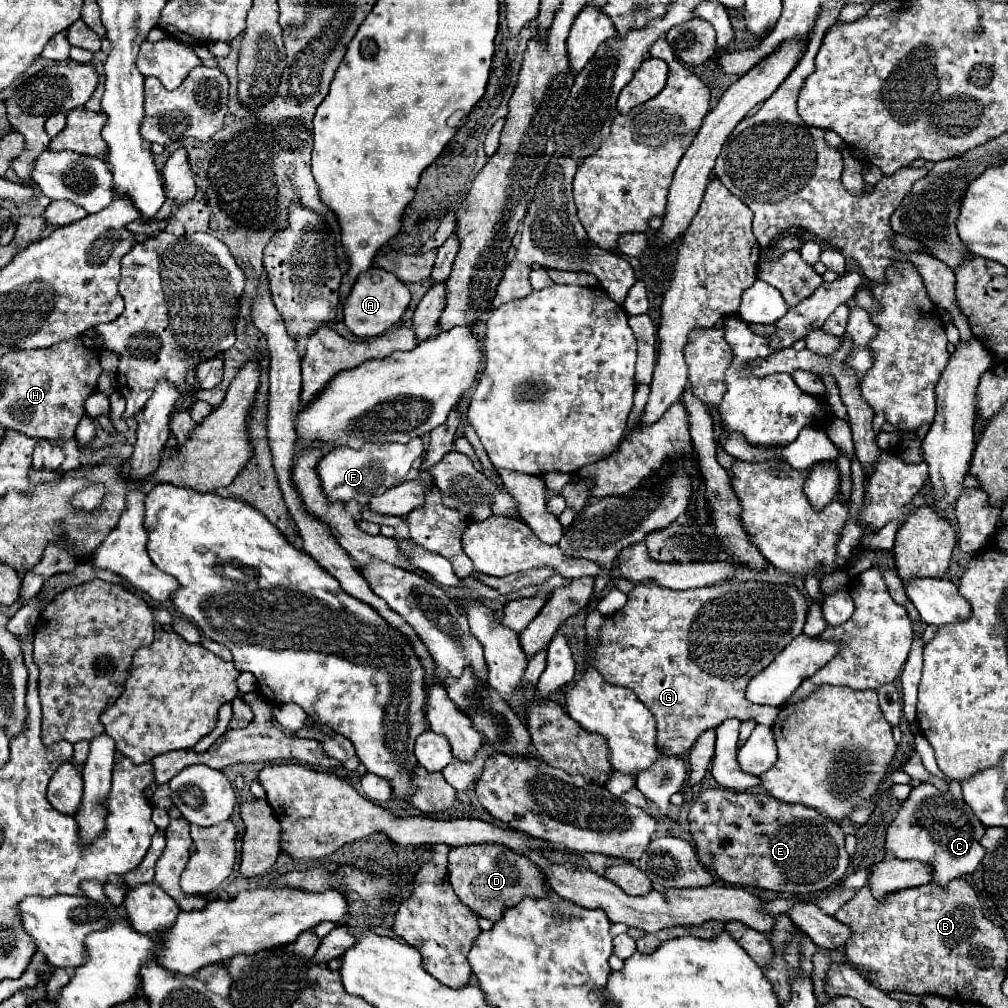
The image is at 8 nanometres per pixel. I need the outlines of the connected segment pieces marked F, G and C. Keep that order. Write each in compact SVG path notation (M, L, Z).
M420 437L410 439L404 445L402 443L392 443L392 445L366 443L360 451L352 451L350 447L340 447L320 459L320 463L316 465L316 473L320 479L320 487L330 503L358 501L362 505L368 505L372 497L382 495L386 489L402 483L412 463L418 461L422 453L426 453L426 449Z
M726 581L722 585L700 587L700 589L686 589L686 591L672 591L672 589L656 587L656 583L636 585L636 589L628 595L628 603L622 609L622 617L620 617L620 611L616 615L612 615L612 617L606 617L604 627L600 629L600 645L598 645L596 653L594 653L594 665L596 665L596 669L602 673L602 677L608 683L630 687L638 695L638 699L652 711L652 715L656 717L656 723L658 723L658 747L666 755L684 755L694 745L694 741L698 739L698 735L702 731L714 729L720 723L724 723L726 719L734 719L734 717L740 719L740 721L754 719L756 723L768 725L768 727L774 723L774 719L778 715L776 713L778 709L750 703L744 697L744 691L746 691L746 685L750 683L750 679L756 673L760 673L768 663L772 663L774 657L794 637L798 637L802 633L802 627L804 627L804 621L806 621L806 611L808 611L808 603L806 603L806 599L802 597L802 593L796 587L778 587L778 585L772 585L772 583L756 583L756 581L750 581L750 583L732 583L732 581Z
M920 783L918 787L912 789L910 797L902 803L902 807L898 809L894 821L888 825L886 831L886 853L888 857L898 857L898 859L916 859L922 863L930 863L934 865L934 883L938 885L946 885L948 881L962 877L966 873L972 873L982 857L984 857L984 847L980 845L980 837L984 835L986 827L976 819L976 815L972 815L972 809L964 803L964 801L956 801L952 797L952 793L940 793L934 785L930 783Z

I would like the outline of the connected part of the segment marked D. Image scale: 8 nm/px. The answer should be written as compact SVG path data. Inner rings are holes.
M476 843L450 847L448 863L448 877L454 893L478 917L484 917L492 923L500 919L506 907L514 907L516 903L520 903L522 897L546 897L550 893L540 869L528 857L514 853L504 845Z

